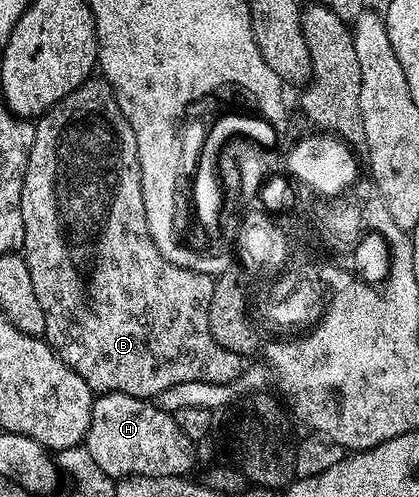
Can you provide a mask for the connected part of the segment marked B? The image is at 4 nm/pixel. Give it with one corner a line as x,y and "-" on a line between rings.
103,77
86,79
83,85
67,93
67,97
63,97
36,120
35,141
31,145
31,153
23,177
21,212
25,230
23,254
27,261
27,269
31,269
31,285
35,285
35,297
39,297
39,305
43,305
45,318
43,338
72,371
79,373
79,377
87,381
87,385
93,392
127,393
131,397
152,400
159,393
163,393
163,389
171,389
171,385
179,385
179,381
230,383
241,376
242,356
231,353
231,349
223,349
223,345
219,345
219,341
211,337
209,310
211,301
215,297
214,276
195,273
191,269
167,261
167,257
159,253
159,249
155,247
155,241
151,239
151,233
147,229
147,212
143,209
141,166
135,145
135,133
127,117
123,117
123,109
119,109
117,94

